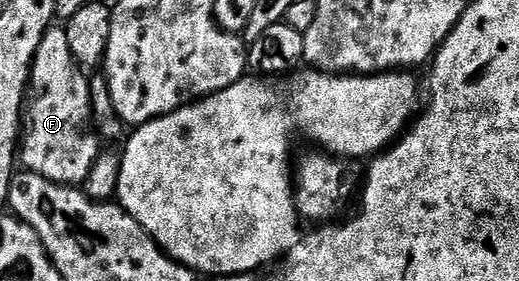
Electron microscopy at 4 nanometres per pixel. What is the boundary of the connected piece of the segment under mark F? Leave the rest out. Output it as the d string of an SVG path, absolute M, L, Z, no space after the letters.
M58 24L51 26L30 67L29 98L24 110L24 133L20 138L20 162L36 176L44 176L44 180L52 180L62 186L82 184L100 153L100 138L92 125L90 112L90 84L87 75L81 73L85 74L72 56L65 29Z

